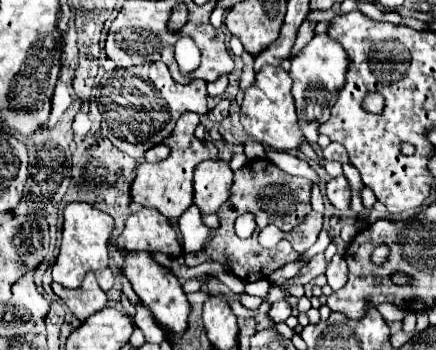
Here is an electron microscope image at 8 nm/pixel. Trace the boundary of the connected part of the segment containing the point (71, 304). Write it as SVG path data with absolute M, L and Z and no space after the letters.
M86 274L84 282L80 288L76 290L68 290L60 284L52 284L52 290L56 296L60 296L64 300L64 304L70 308L70 312L80 320L84 322L88 316L92 316L94 312L102 310L108 302L108 296L106 292L98 286L94 274Z

